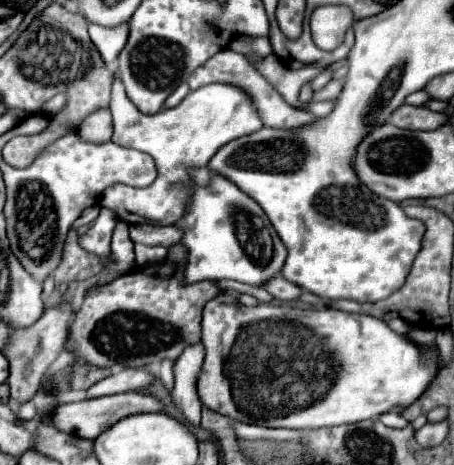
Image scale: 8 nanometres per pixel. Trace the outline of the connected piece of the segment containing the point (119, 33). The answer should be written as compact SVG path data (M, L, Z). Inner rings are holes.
M91 23L89 35L91 35L91 41L97 45L107 67L115 71L117 69L117 57L119 57L121 49L125 47L127 37L129 37L129 23L121 23L115 27L103 27L103 25Z

